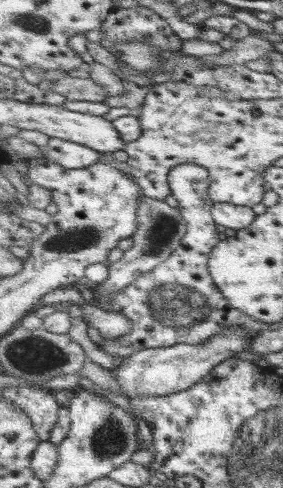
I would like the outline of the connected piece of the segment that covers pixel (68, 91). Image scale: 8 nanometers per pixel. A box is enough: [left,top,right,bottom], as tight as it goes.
[52,74,108,102]

